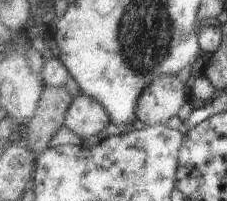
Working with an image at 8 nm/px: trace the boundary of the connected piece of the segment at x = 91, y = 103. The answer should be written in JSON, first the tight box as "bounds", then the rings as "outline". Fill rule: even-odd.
{"bounds":[65,93,113,140],"outline":[[[81,93],[68,110],[65,125],[83,140],[98,135],[113,121],[110,112],[99,99]]]}

